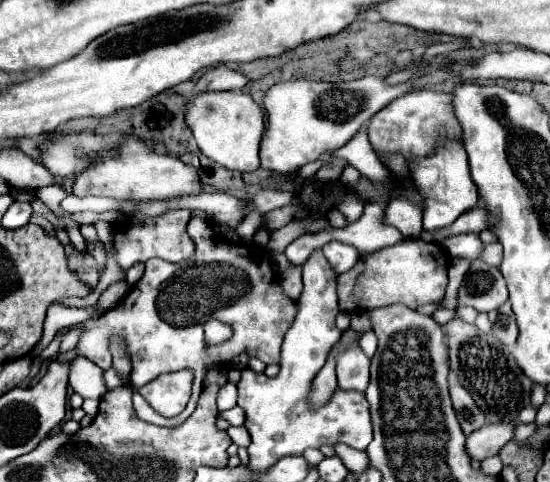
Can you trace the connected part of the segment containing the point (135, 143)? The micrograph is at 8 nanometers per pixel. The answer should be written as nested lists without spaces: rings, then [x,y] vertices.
[[[130,135],[120,145],[120,157],[118,159],[100,159],[84,173],[76,175],[74,179],[74,195],[86,197],[86,195],[104,195],[112,199],[132,199],[132,201],[144,201],[144,199],[170,199],[178,195],[198,195],[200,193],[200,177],[198,171],[192,165],[182,163],[178,157],[170,157],[168,153],[158,153],[156,149],[148,149],[148,145]]]

